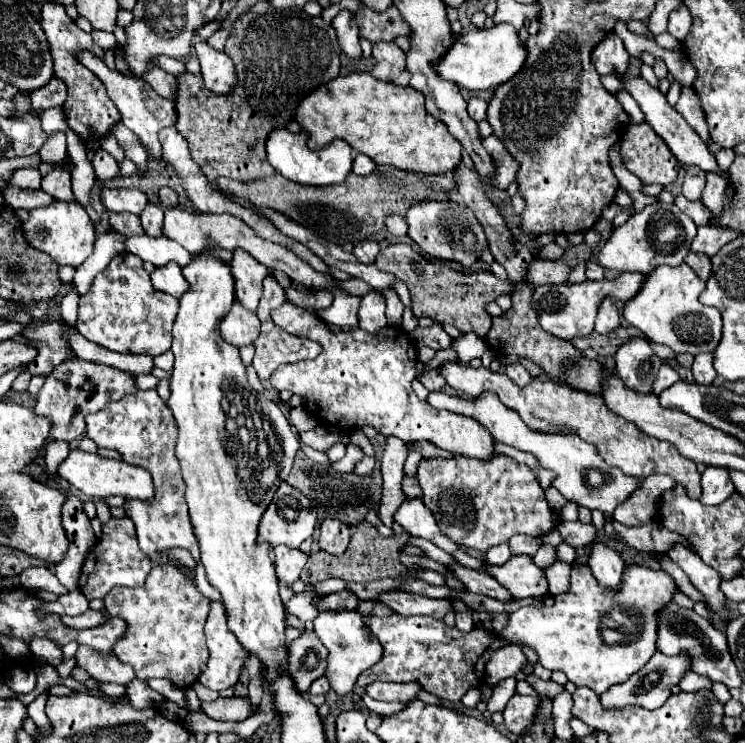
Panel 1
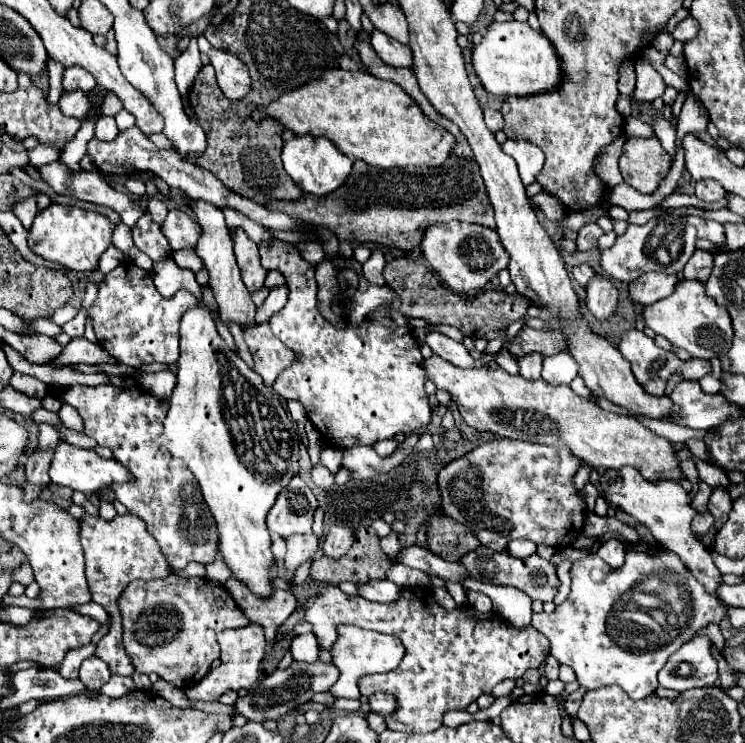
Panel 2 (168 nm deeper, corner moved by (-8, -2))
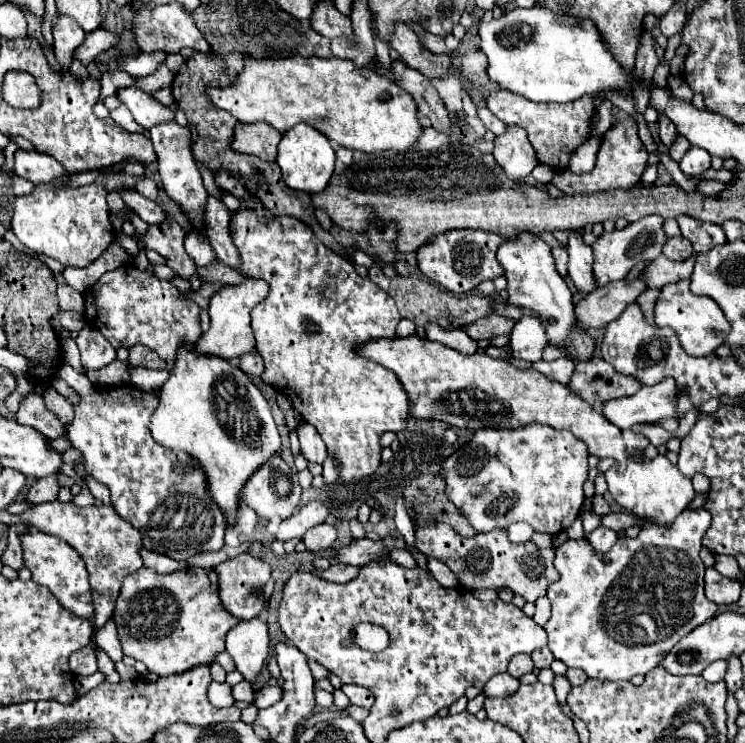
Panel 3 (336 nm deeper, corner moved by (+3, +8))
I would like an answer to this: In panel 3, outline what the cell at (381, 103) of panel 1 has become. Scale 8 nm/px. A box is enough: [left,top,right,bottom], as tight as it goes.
[205,55,423,153]

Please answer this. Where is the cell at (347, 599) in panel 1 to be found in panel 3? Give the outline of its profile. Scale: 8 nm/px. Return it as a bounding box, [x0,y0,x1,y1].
[113,567,239,677]

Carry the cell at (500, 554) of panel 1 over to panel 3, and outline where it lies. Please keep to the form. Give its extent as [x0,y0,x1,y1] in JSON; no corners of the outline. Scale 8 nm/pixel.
[507,521,535,543]

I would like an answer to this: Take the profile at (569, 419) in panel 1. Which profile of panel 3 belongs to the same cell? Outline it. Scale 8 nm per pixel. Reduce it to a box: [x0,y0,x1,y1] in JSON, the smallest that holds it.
[357,335,649,467]

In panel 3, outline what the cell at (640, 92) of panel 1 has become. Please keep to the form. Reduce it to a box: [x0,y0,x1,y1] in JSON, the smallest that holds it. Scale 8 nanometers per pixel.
[679,147,711,177]

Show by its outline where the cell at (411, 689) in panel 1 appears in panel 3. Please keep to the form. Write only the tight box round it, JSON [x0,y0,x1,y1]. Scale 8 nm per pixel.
[341,685,375,709]

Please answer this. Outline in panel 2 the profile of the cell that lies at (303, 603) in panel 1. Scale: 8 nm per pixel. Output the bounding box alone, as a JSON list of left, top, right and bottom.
[290,631,318,663]

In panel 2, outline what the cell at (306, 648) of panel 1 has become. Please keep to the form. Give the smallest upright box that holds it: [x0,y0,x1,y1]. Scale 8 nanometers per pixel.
[234,663,338,723]

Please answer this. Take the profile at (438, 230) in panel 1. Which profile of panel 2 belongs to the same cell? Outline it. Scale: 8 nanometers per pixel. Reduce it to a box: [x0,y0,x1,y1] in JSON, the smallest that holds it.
[420,221,508,293]

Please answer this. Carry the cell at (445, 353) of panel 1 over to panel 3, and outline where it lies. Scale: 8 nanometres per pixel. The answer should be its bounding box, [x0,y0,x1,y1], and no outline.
[497,233,593,361]

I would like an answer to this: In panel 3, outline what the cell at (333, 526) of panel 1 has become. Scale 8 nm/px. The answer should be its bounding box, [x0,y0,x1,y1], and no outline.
[303,523,337,553]

